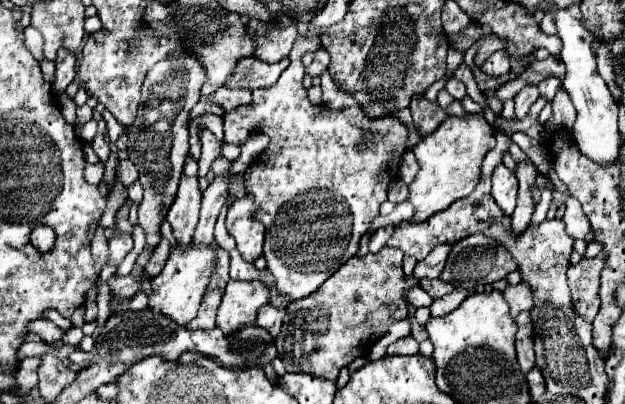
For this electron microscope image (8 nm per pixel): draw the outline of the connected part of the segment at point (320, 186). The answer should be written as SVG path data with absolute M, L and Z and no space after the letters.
M320 35L315 40L305 38L295 42L289 54L289 68L275 86L253 90L253 102L249 106L241 106L223 116L224 138L230 144L242 145L255 130L271 138L265 152L245 170L245 188L255 198L255 204L259 204L255 218L267 228L263 250L267 270L273 274L277 292L289 300L301 300L313 294L343 262L357 254L361 236L369 230L371 220L379 216L381 202L387 200L393 170L407 152L407 128L395 116L373 120L363 116L357 106L329 110L327 106L309 104L307 90L301 84L305 76L302 56L320 48Z

